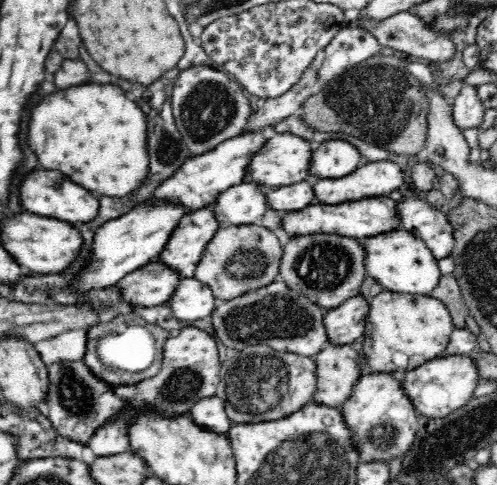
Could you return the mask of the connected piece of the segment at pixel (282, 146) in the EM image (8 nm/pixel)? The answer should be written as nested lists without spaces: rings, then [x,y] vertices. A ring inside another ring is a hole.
[[[276,133],[256,152],[246,170],[246,182],[269,188],[290,186],[309,179],[313,149],[304,139],[288,133]]]

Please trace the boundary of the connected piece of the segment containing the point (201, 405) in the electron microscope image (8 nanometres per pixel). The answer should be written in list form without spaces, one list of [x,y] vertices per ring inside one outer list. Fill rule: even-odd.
[[[216,395],[201,398],[190,410],[192,421],[216,434],[226,434],[233,423],[228,419],[224,403]]]

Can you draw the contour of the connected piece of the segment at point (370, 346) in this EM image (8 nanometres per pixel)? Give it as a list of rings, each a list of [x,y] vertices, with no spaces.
[[[382,291],[368,299],[368,316],[362,342],[367,364],[374,373],[414,370],[428,360],[442,357],[455,326],[444,303],[421,294]]]

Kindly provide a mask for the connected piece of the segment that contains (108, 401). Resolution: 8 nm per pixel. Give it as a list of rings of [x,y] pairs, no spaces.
[[[83,360],[53,364],[47,366],[47,369],[50,381],[46,397],[50,408],[48,419],[62,437],[87,444],[94,430],[108,421],[126,402],[124,399],[114,397],[110,385],[98,379]]]

